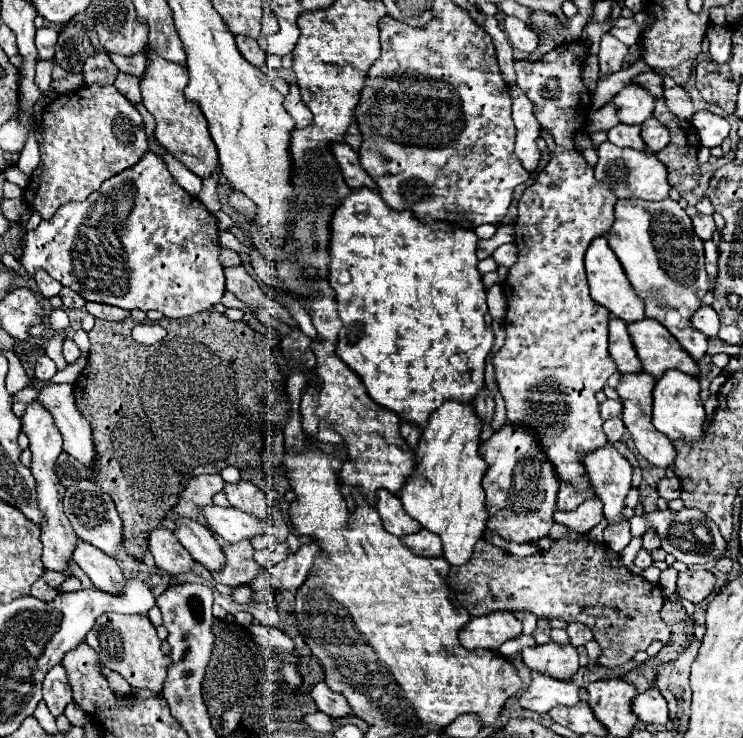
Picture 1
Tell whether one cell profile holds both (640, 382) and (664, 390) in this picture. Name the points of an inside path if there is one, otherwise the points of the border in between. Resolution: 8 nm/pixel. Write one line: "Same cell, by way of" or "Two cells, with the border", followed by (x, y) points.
Two cells, with the border (656, 379), (656, 385), (654, 386), (654, 391), (652, 392), (652, 422), (654, 423), (656, 430), (662, 432), (663, 435), (666, 435), (674, 443)

